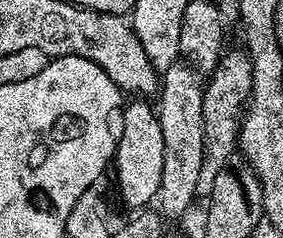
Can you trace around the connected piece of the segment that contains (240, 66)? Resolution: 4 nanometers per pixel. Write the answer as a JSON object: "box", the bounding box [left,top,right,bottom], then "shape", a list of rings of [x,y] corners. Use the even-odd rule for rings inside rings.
{"box":[199,48,253,190],"shape":[[[242,48],[224,52],[219,66],[209,74],[209,80],[203,86],[203,162],[201,163],[199,189],[210,190],[213,179],[221,167],[236,152],[239,144],[239,129],[251,95],[253,71],[251,60]]]}

